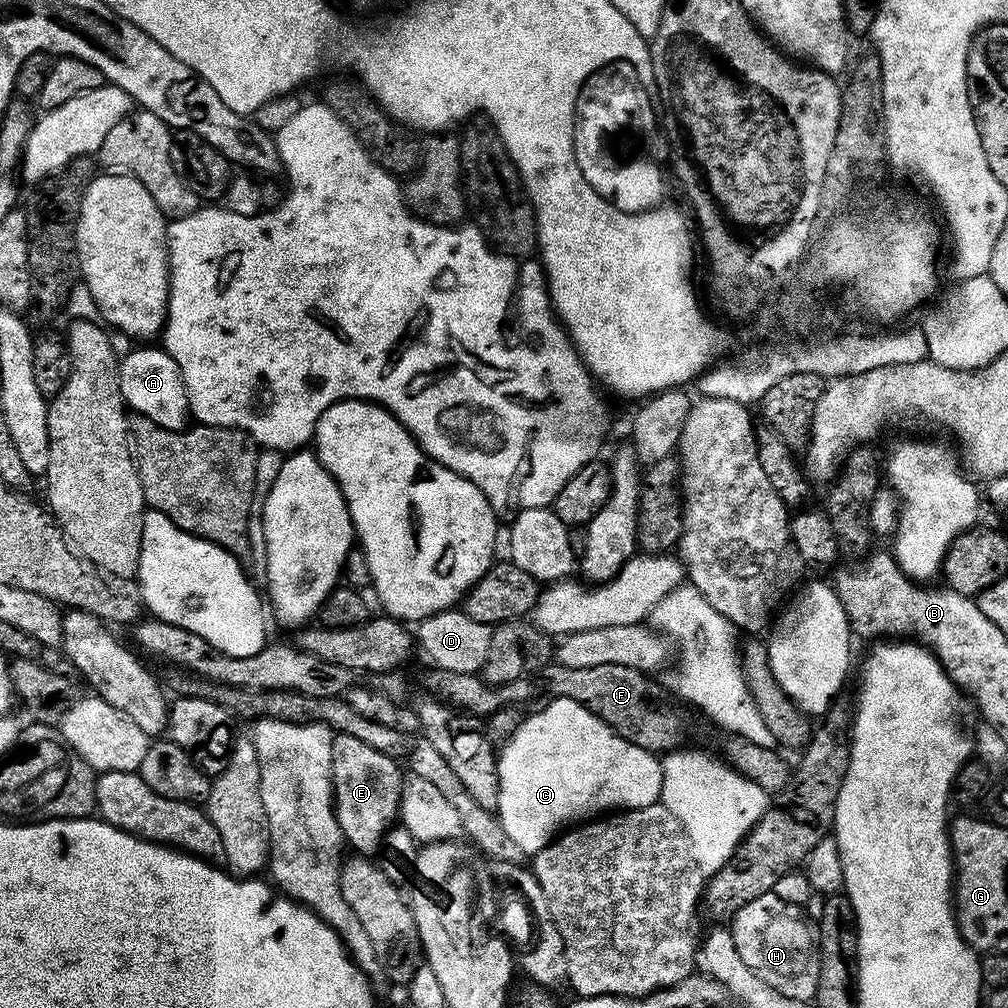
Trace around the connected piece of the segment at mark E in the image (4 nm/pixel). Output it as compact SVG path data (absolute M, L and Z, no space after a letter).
M343 734L337 735L332 742L332 790L334 793L334 811L338 824L344 835L347 847L352 847L353 853L375 857L379 853L384 835L393 827L400 811L400 795L402 773L393 757L378 754L374 746L366 746L366 742L358 742L358 738L350 738Z

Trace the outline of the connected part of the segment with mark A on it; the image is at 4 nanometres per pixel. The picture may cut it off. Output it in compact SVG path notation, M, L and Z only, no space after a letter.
M136 346L133 352L123 353L118 364L120 373L120 393L125 405L135 415L150 418L158 426L166 430L179 432L190 420L188 407L188 391L180 373L180 367L174 358L163 347L148 348L152 346Z

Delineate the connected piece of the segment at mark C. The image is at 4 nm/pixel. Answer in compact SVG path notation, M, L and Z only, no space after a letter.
M563 694L557 695L555 698L557 700L550 701L541 712L536 712L533 716L525 715L523 719L521 719L518 730L514 730L514 734L511 738L504 741L496 758L498 802L496 803L494 812L500 821L502 830L506 830L510 842L514 842L514 846L518 846L518 850L522 854L541 852L547 844L551 844L552 841L556 839L558 830L567 829L577 822L588 822L593 818L599 817L601 814L612 814L617 810L645 808L646 806L657 803L660 798L660 791L662 790L662 774L664 773L664 769L661 761L657 759L653 753L642 750L630 742L626 742L626 738L622 738L614 729L602 723L594 713L590 710L586 710L586 706L582 706L577 700L572 700Z

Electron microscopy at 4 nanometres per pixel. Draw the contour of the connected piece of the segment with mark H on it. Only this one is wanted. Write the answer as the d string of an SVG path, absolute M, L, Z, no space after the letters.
M771 891L754 898L754 902L746 902L731 920L730 931L738 958L742 958L766 986L774 986L774 990L786 994L786 998L815 1001L820 969L818 940L813 925L799 907L789 907Z

